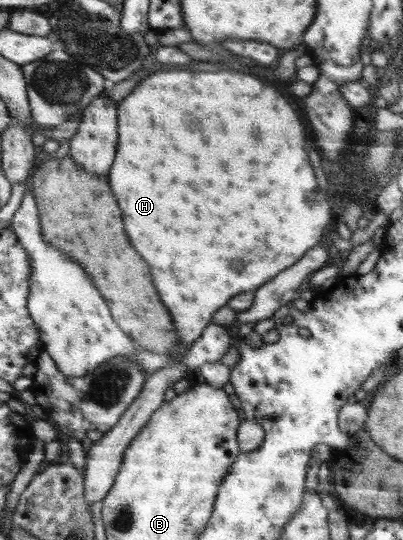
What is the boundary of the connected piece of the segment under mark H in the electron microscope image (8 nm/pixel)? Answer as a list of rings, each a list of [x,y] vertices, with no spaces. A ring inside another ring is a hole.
[[[161,71],[151,77],[145,77],[127,97],[118,103],[118,143],[119,159],[115,159],[115,167],[111,167],[111,175],[109,175],[111,187],[115,187],[115,195],[119,195],[119,207],[123,207],[123,219],[127,219],[127,231],[131,231],[131,243],[135,243],[135,247],[139,247],[139,255],[143,255],[143,259],[147,259],[147,263],[151,263],[151,271],[155,271],[155,287],[159,287],[159,295],[163,295],[163,304],[173,317],[173,325],[181,339],[178,339],[178,346],[175,347],[175,350],[167,355],[173,357],[175,362],[171,362],[170,365],[148,375],[145,389],[138,395],[138,400],[122,416],[121,421],[113,430],[104,432],[100,440],[92,443],[86,459],[83,491],[89,506],[95,501],[102,500],[110,493],[130,443],[141,433],[143,426],[150,421],[154,412],[165,403],[165,391],[179,379],[185,378],[185,375],[191,371],[189,366],[181,360],[181,357],[197,339],[201,338],[203,331],[213,321],[215,313],[226,306],[233,295],[243,293],[243,291],[251,291],[251,289],[258,290],[257,287],[261,287],[263,283],[266,285],[271,282],[277,273],[282,274],[283,269],[298,263],[307,251],[319,243],[319,239],[329,223],[329,215],[331,215],[327,199],[319,191],[319,185],[315,181],[313,167],[309,165],[309,157],[305,151],[305,131],[303,131],[299,117],[291,109],[289,101],[277,89],[263,85],[253,75],[233,73],[233,71],[215,71],[215,73],[213,71],[205,71],[205,73]],[[235,257],[237,257],[237,261],[233,261],[233,263],[225,261],[225,259],[235,259]],[[239,259],[245,259],[245,267],[243,267],[243,261],[239,261]],[[229,263],[231,263],[231,267],[237,267],[237,269],[243,267],[243,269],[233,271],[229,267]]]

